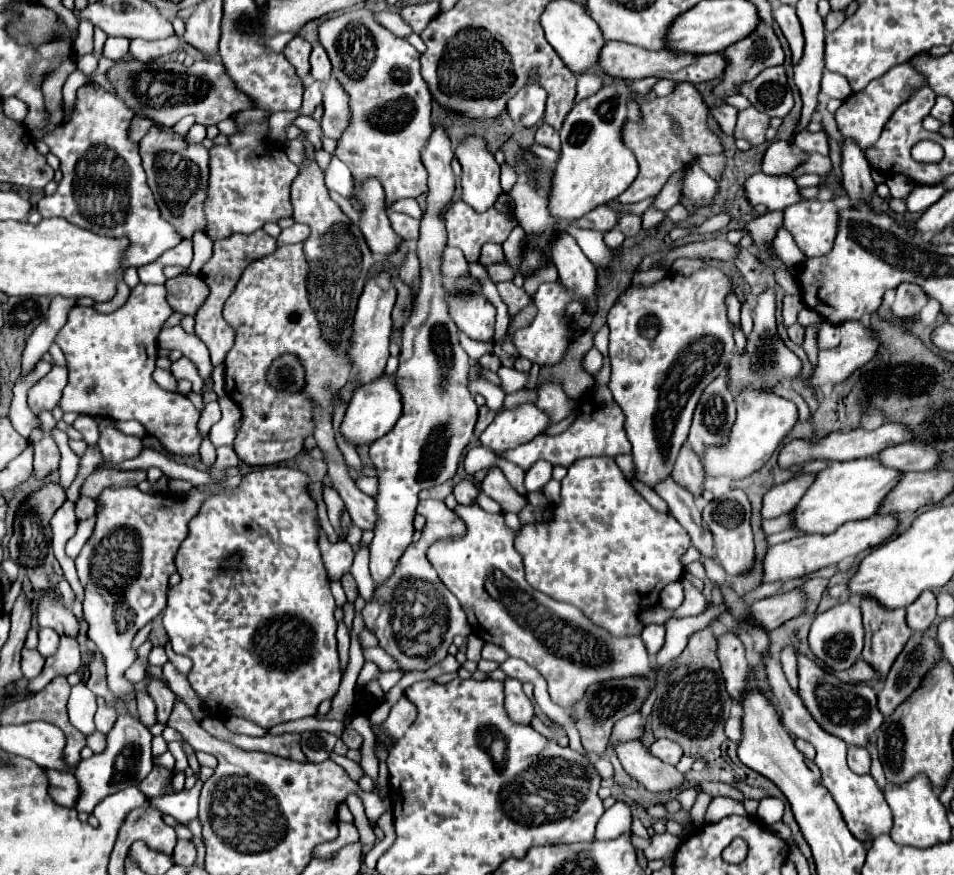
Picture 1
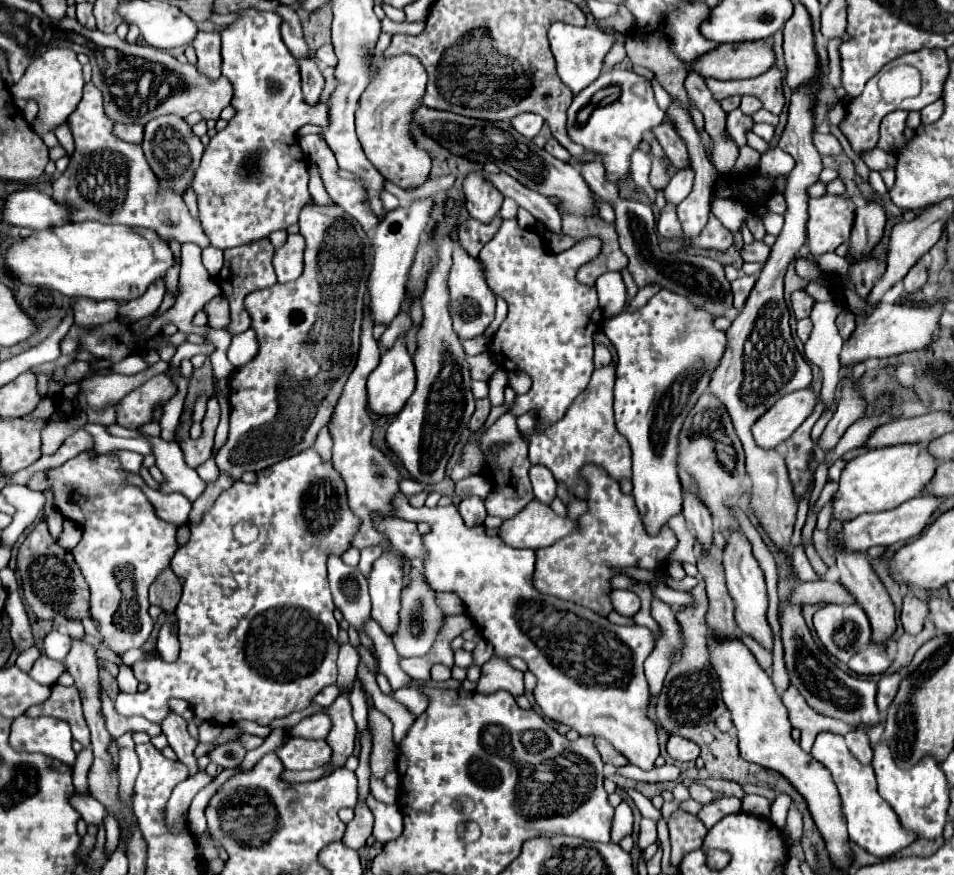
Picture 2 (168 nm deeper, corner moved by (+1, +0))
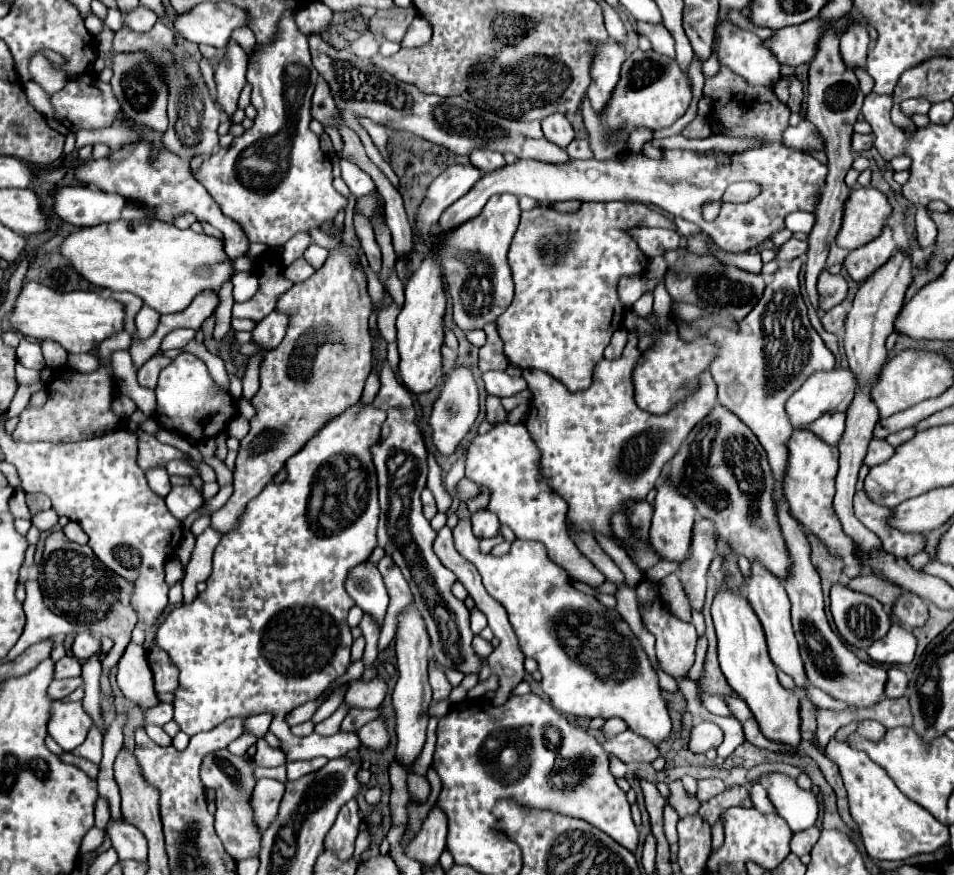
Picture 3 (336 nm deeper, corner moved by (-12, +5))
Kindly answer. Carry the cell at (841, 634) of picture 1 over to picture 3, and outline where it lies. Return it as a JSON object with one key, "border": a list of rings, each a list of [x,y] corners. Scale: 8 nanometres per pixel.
{"border":[[[835,583],[831,587],[831,615],[833,615],[833,621],[837,625],[839,635],[849,645],[861,647],[861,649],[867,649],[869,645],[873,645],[873,641],[885,637],[885,633],[891,627],[891,619],[883,611],[883,605],[877,599],[863,595],[863,593],[855,593],[855,591],[847,589],[847,585],[839,585],[839,583]]]}

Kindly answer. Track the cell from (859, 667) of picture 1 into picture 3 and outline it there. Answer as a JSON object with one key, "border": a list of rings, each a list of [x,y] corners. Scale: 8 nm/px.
{"border":[[[891,625],[889,633],[875,641],[867,653],[875,663],[881,665],[909,665],[915,655],[917,639],[911,631],[907,631],[901,625]]]}

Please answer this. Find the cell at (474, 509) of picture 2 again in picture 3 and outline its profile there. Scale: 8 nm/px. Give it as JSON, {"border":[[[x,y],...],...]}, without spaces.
{"border":[[[479,509],[477,513],[471,515],[471,523],[473,523],[473,533],[483,539],[483,537],[493,537],[499,533],[499,521],[495,513],[489,513],[489,509]]]}

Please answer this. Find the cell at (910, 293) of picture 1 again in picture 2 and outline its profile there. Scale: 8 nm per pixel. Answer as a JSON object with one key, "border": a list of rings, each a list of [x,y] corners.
{"border":[[[918,258],[918,262],[910,268],[910,272],[904,276],[904,286],[906,286],[906,292],[916,292],[920,290],[924,284],[926,284],[926,278],[928,278],[928,272],[926,272],[926,266],[924,266],[924,260]]]}

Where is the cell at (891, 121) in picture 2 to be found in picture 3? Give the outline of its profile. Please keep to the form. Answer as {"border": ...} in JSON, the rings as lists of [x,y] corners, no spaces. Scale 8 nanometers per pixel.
{"border":[[[907,99],[907,101],[901,101],[901,113],[905,113],[907,117],[913,117],[915,113],[927,113],[931,107],[929,101],[923,101],[923,99]]]}

